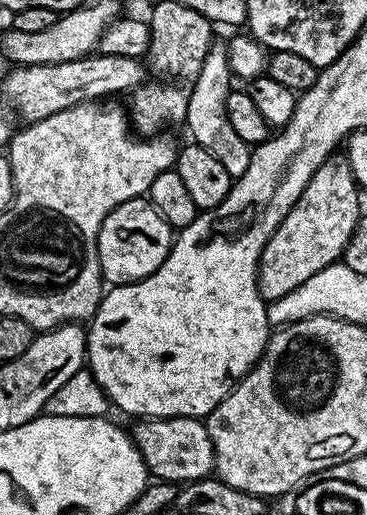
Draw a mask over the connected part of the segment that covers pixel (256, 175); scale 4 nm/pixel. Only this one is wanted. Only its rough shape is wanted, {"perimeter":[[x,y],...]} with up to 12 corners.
{"perimeter":[[251,160],[147,278],[87,369],[132,418],[204,418],[271,325],[261,251],[322,160]]}

